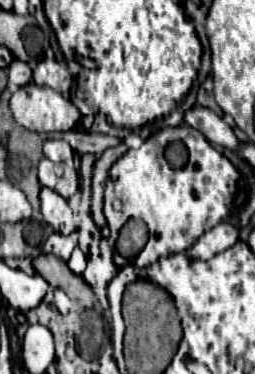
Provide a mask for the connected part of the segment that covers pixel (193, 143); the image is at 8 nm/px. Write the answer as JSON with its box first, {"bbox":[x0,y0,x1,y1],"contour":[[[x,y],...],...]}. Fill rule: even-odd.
{"bbox":[105,126,239,268],"contour":[[[189,126],[167,128],[143,142],[137,150],[127,150],[109,172],[105,188],[105,218],[111,230],[111,244],[119,228],[129,218],[139,216],[147,222],[151,240],[135,260],[137,268],[145,268],[161,256],[189,250],[197,238],[229,216],[239,184],[235,166],[217,152],[199,130]],[[173,146],[167,160],[165,150]]]}

